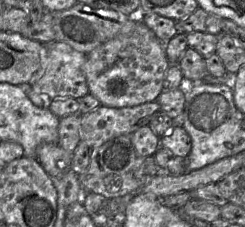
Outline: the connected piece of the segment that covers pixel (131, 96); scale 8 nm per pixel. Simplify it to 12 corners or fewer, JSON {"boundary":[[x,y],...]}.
{"boundary":[[140,19],[87,54],[101,105],[157,101],[170,66]]}

